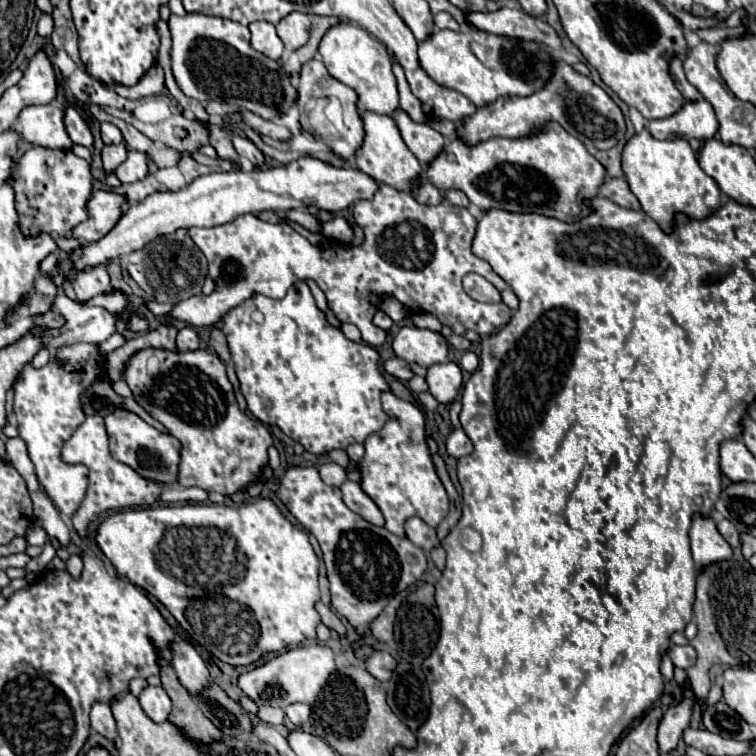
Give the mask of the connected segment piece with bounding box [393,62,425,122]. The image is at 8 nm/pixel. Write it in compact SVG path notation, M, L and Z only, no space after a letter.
M395 62L393 64L393 74L397 78L397 88L399 88L399 106L415 120L415 122L425 122L425 114L421 108L421 102L413 96L413 92L409 90L409 84L403 76L403 68Z

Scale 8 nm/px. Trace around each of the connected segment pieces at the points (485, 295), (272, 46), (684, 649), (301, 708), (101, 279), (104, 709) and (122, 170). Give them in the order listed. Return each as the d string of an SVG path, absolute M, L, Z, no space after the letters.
M467 274L463 278L463 288L477 302L501 302L499 290L479 274Z
M257 20L257 22L249 24L249 30L251 30L251 46L257 52L263 52L265 56L269 56L273 60L281 58L281 54L283 54L283 42L277 36L275 24L265 22L265 20Z
M685 644L685 646L671 646L669 658L673 660L675 666L679 666L679 668L685 670L685 668L691 668L691 666L695 664L697 652L695 652L695 648L693 648L691 644Z
M295 702L295 704L289 704L289 706L285 708L285 714L289 716L289 720L291 720L293 724L301 726L301 724L305 724L305 722L309 720L311 708L309 708L307 704L299 704L299 702Z
M97 266L97 270L81 270L81 274L77 274L73 282L73 290L79 302L87 302L109 288L111 284L105 266Z
M95 702L91 708L91 728L97 730L101 736L107 736L111 740L117 738L115 734L115 718L105 702Z
M129 152L127 160L115 170L121 182L137 182L147 176L147 158L141 152Z

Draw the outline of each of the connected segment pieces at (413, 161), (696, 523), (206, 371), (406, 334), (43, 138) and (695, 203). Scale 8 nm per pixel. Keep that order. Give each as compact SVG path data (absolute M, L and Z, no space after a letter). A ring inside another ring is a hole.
M365 110L361 114L363 126L365 126L365 138L363 144L357 148L355 158L357 158L357 166L369 174L371 178L375 178L381 184L389 184L395 186L397 190L411 190L415 184L419 184L419 174L421 174L421 164L417 162L417 158L411 154L411 150L405 146L395 122L391 116L385 114L375 114Z
M695 514L689 536L691 536L693 560L699 570L709 562L725 560L731 556L731 546L723 540L723 536L719 534L717 524L711 516Z
M145 348L127 360L123 380L131 388L137 404L181 442L177 476L181 486L199 486L205 492L231 496L255 482L267 466L267 448L273 444L272 434L261 422L239 410L225 366L215 352L203 348L187 352ZM151 356L159 360L159 368L153 374L147 368Z
M405 326L393 338L393 350L399 358L429 368L447 360L449 344L439 332Z
M55 104L27 106L19 114L21 134L33 146L43 148L71 148L71 138L65 134L61 108Z
M643 128L625 144L621 166L631 192L641 202L641 208L657 220L665 232L673 230L673 216L677 212L685 212L691 218L705 218L721 204L721 190L717 182L701 170L697 156L685 138L661 142L653 138L647 128Z

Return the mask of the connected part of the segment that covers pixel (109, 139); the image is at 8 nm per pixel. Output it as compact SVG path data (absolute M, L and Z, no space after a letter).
M101 124L101 138L105 144L121 144L123 136L113 124Z

